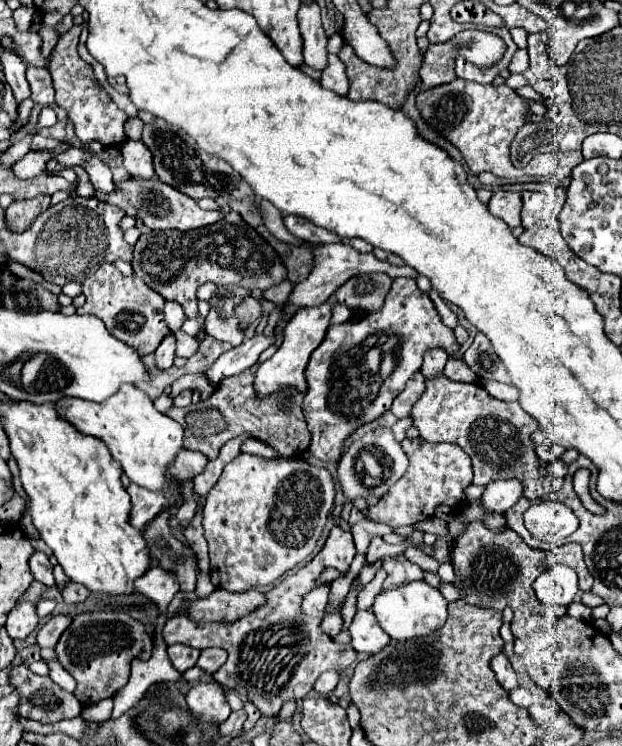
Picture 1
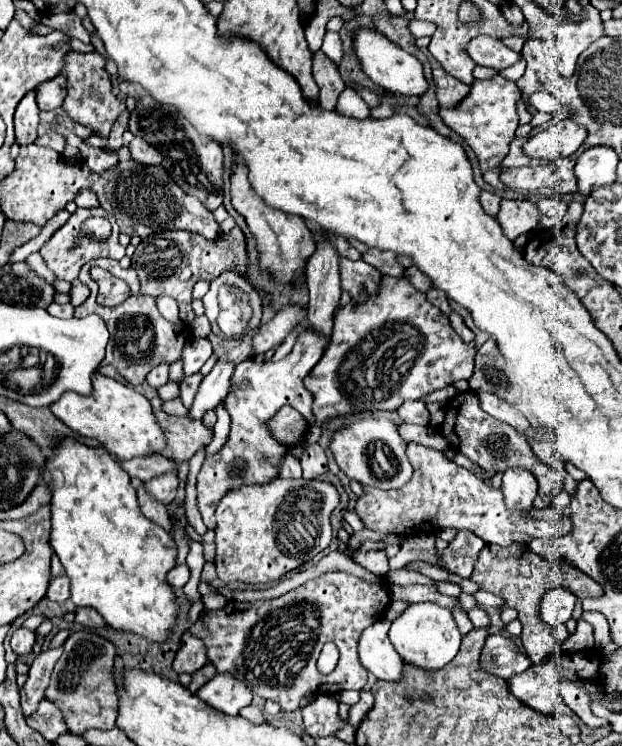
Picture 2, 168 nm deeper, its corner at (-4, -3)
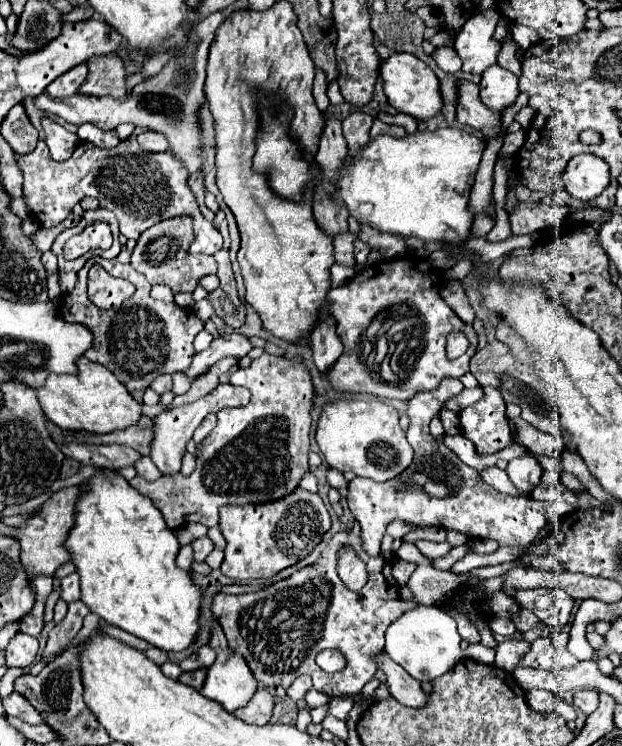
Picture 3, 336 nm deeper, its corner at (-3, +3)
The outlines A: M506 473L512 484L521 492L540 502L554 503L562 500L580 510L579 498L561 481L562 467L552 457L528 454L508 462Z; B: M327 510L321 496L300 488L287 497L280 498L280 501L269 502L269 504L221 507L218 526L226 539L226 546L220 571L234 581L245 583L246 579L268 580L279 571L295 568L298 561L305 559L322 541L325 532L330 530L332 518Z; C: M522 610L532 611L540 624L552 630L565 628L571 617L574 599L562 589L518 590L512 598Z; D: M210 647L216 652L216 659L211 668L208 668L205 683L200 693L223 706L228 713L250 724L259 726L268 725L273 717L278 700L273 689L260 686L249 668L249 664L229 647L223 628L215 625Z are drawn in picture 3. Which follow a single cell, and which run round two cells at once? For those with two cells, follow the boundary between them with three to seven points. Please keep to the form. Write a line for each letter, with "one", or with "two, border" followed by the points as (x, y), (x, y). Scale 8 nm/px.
A: two, border (536, 456), (535, 458), (543, 469), (538, 485), (530, 495)
B: one
C: one
D: two, border (259, 685), (250, 699), (235, 713)

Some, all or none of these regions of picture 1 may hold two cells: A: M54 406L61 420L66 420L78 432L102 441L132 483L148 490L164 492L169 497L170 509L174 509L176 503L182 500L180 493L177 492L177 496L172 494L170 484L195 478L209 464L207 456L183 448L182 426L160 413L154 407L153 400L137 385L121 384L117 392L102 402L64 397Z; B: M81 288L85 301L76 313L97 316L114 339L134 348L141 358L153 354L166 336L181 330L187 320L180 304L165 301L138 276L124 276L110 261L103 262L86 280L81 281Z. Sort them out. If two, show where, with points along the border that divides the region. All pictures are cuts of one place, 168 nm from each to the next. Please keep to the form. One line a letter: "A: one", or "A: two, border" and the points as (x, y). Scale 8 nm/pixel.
A: two, border (182, 447), (164, 472), (176, 482)
B: two, border (165, 301), (162, 308), (163, 319), (171, 332)

